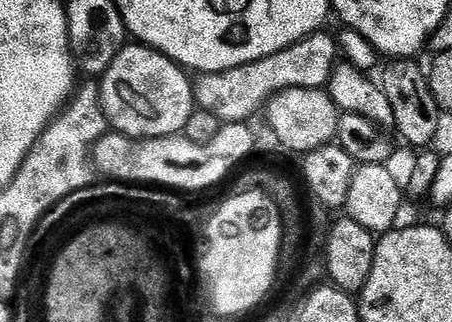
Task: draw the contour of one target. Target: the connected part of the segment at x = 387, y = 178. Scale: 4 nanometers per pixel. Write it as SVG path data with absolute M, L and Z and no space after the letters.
M341 113L338 118L337 126L337 143L344 148L350 156L354 158L355 163L359 166L352 176L352 186L348 188L348 200L344 207L345 217L356 220L356 224L364 224L364 228L368 228L371 234L381 236L390 233L399 225L398 213L402 210L402 190L404 194L404 186L398 183L398 178L386 166L377 166L374 162L386 162L390 158L390 142L382 134L378 123L368 120L366 117L356 116L352 113Z

